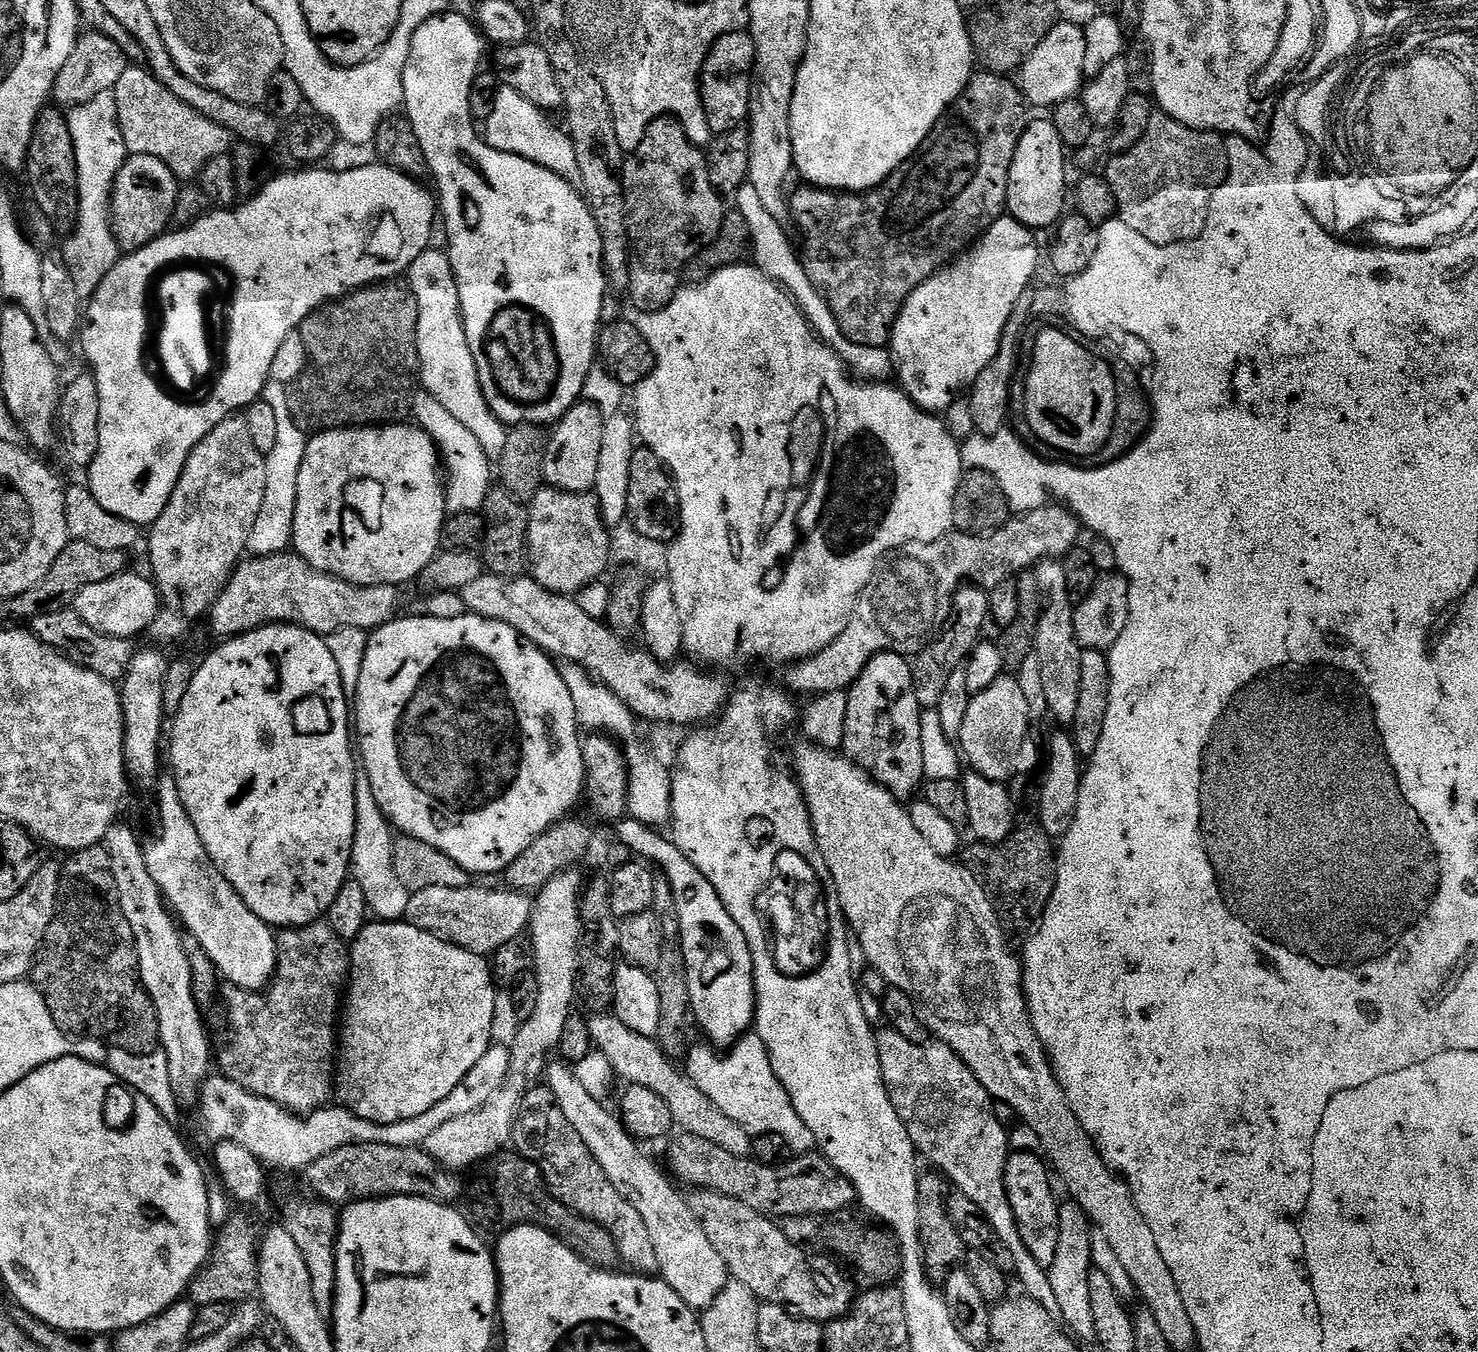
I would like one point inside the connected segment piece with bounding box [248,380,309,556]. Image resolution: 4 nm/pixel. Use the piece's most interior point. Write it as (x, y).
(272, 533)

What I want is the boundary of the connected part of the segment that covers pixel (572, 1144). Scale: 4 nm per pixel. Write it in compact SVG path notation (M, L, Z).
M533 1086L524 1096L512 1127L511 1143L515 1151L538 1165L548 1191L558 1202L570 1206L579 1216L598 1222L598 1226L614 1238L617 1257L623 1263L625 1260L633 1273L659 1273L658 1254L654 1251L650 1230L646 1230L646 1222L642 1222L642 1214L614 1190L610 1178L602 1174L602 1166L594 1162L594 1154L586 1150L586 1142L578 1138L578 1130L566 1122L566 1114L562 1114L554 1094L546 1086Z

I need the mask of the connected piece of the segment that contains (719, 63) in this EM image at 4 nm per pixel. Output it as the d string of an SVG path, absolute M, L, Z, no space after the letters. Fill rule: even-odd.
M747 30L731 32L722 38L718 38L718 42L714 42L714 46L708 53L708 57L704 63L704 69L700 71L700 97L704 103L704 109L706 110L706 122L710 122L710 130L716 136L726 134L735 128L745 127L754 103L755 70L756 47L752 41L751 32Z

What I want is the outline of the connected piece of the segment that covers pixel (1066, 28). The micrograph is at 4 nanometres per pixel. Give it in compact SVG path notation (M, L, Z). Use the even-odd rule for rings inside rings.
M1061 22L1054 26L1054 30L1050 30L1050 34L1046 34L1046 38L1042 38L1038 50L1034 50L1034 54L1030 54L1027 62L1019 68L1018 87L1029 105L1037 104L1038 107L1048 110L1061 104L1063 100L1073 99L1081 91L1087 68L1084 28L1078 24Z

